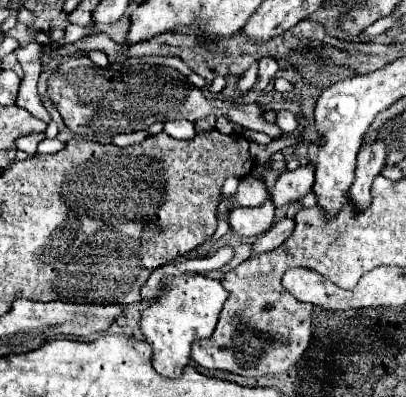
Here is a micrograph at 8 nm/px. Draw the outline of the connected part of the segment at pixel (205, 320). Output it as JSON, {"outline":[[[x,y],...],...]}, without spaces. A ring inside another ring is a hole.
{"outline":[[[182,273],[168,275],[160,283],[158,297],[140,317],[140,331],[144,341],[152,347],[152,367],[164,377],[178,377],[182,367],[190,363],[190,345],[196,339],[206,339],[212,335],[218,313],[228,297],[228,291],[220,281],[200,275],[200,273]]]}

